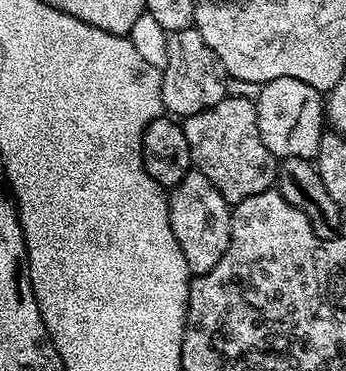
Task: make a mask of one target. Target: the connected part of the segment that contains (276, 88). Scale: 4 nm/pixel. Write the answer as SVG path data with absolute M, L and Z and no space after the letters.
M279 76L279 80L264 83L256 100L259 136L273 153L274 159L316 159L321 136L327 126L322 91L303 84L303 80L291 80L291 76Z

